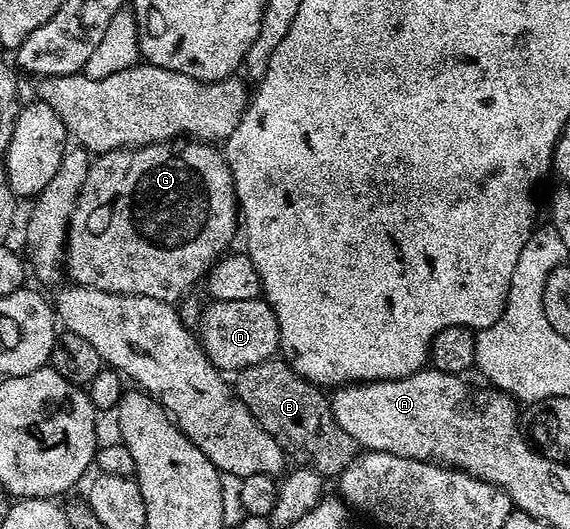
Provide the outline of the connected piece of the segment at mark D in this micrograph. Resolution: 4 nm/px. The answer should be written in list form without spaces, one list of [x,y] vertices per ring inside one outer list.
[[[266,299],[245,302],[211,300],[199,320],[197,340],[214,368],[223,374],[234,374],[272,359],[280,351],[279,323]]]

